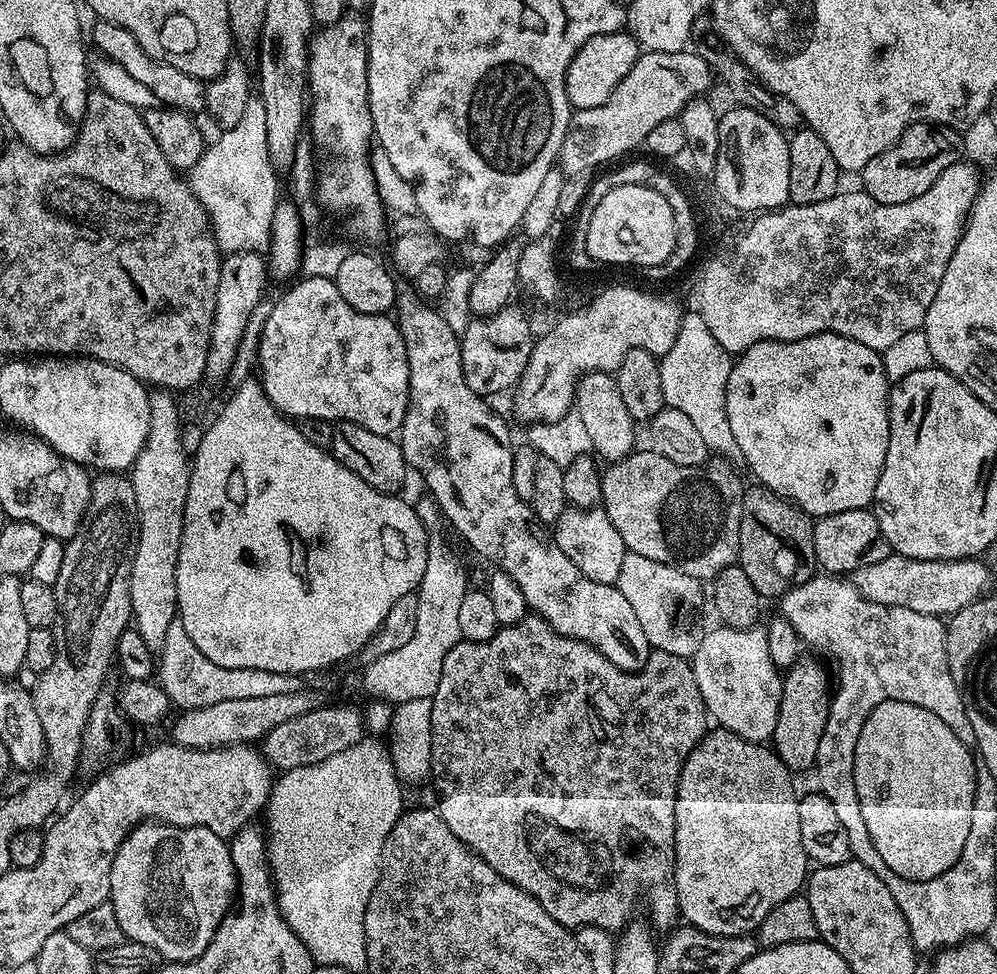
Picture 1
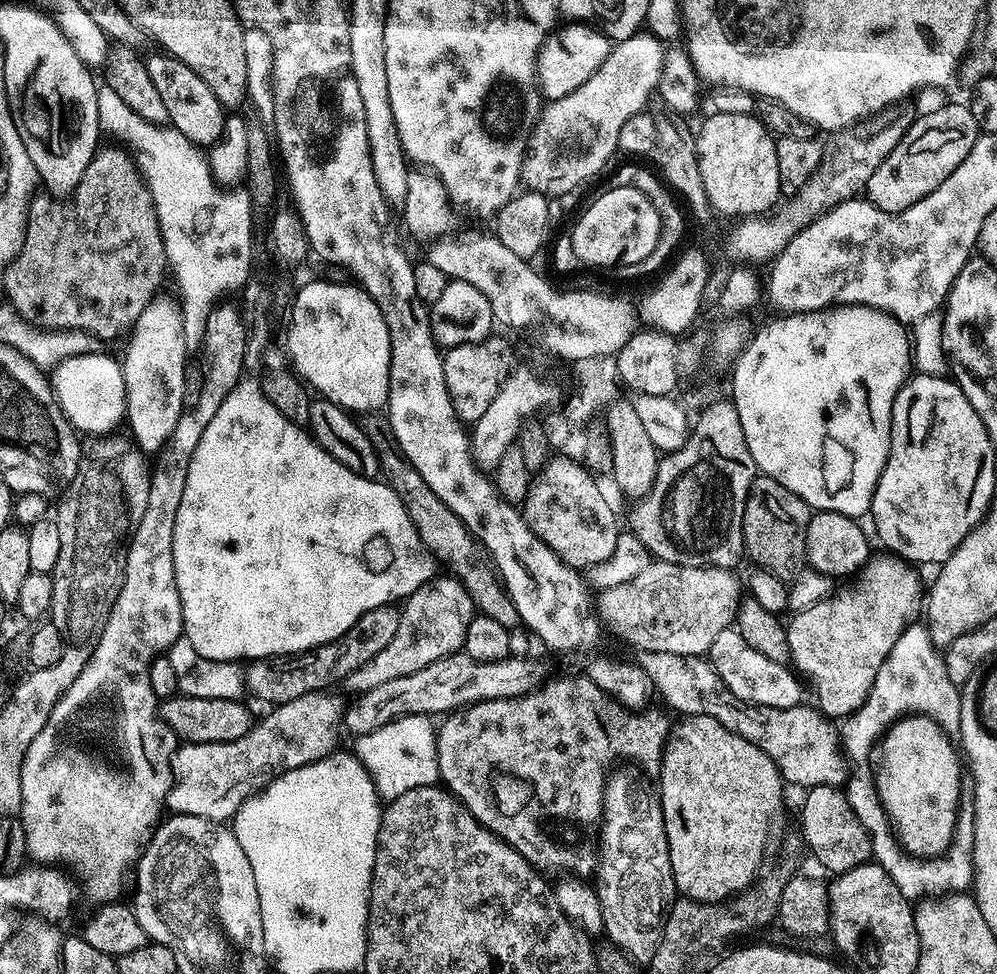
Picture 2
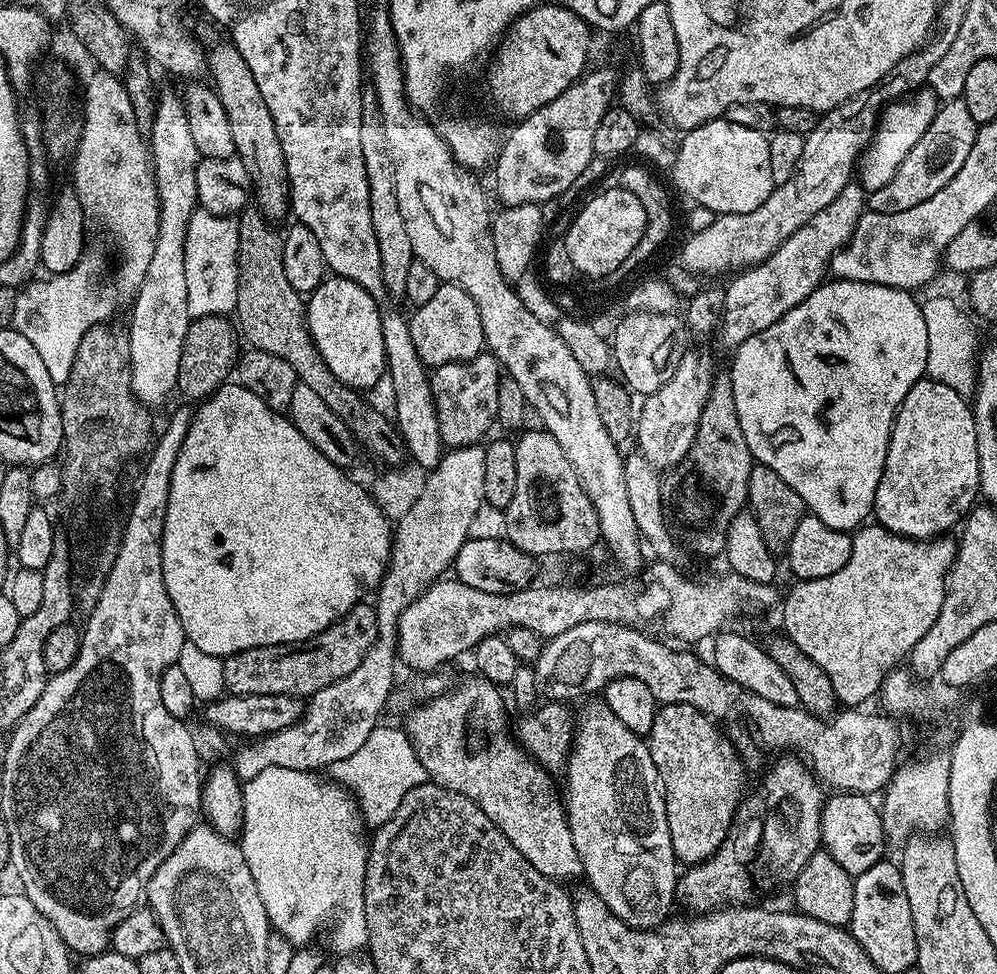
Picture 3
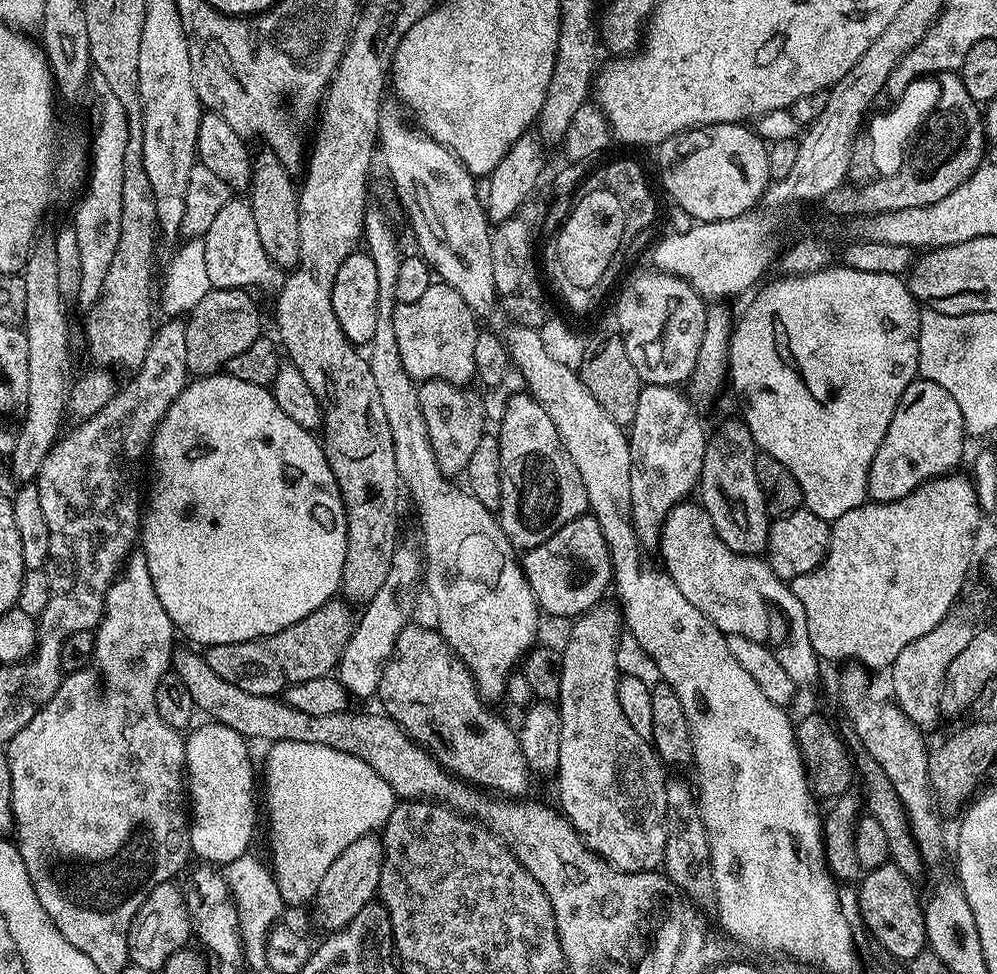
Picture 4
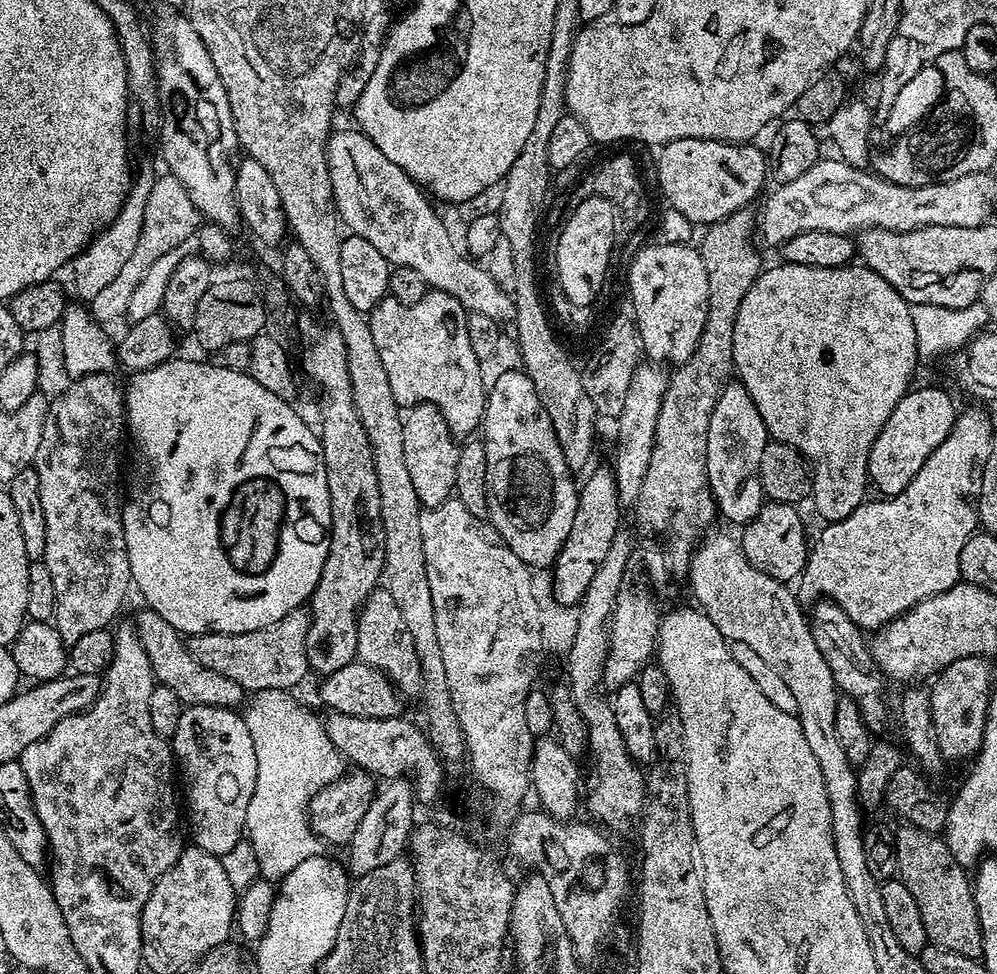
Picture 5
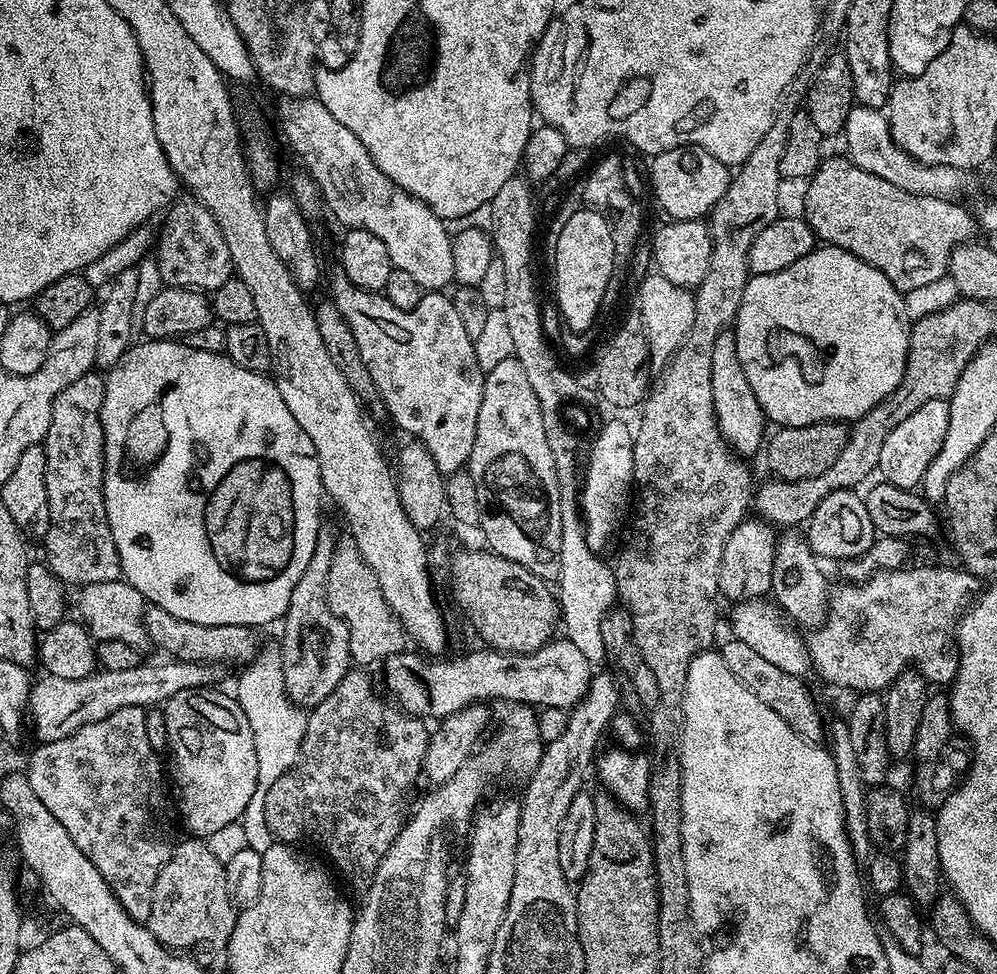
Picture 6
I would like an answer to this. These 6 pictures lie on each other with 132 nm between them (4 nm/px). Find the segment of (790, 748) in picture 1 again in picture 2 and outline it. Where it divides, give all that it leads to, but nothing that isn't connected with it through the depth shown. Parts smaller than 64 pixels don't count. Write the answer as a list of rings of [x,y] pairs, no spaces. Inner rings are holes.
[[[891,554],[883,555],[877,560],[876,557],[869,559],[864,565],[858,578],[860,585],[857,588],[852,588],[841,596],[832,594],[816,605],[797,611],[792,616],[793,620],[787,621],[788,655],[791,667],[805,681],[808,679],[812,683],[812,692],[816,695],[815,707],[819,715],[824,718],[837,718],[836,716],[847,718],[864,703],[881,662],[887,658],[894,642],[898,642],[898,638],[904,634],[905,628],[915,617],[912,615],[919,608],[921,611],[922,588],[920,592],[919,586],[916,585],[917,569]]]

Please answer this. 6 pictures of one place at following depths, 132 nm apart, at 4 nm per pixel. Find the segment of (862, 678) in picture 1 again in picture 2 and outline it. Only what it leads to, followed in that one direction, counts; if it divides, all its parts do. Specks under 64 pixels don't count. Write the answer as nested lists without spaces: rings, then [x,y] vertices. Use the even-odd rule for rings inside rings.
[[[909,623],[904,634],[894,642],[886,659],[881,662],[876,671],[876,677],[868,697],[860,705],[862,714],[858,718],[847,717],[846,722],[866,722],[854,724],[858,730],[864,728],[864,734],[873,732],[877,737],[882,730],[887,729],[886,720],[892,724],[903,714],[919,714],[929,716],[951,738],[959,737],[960,734],[960,690],[957,684],[950,682],[950,674],[946,674],[944,657],[941,649],[930,638],[927,627],[923,623]]]

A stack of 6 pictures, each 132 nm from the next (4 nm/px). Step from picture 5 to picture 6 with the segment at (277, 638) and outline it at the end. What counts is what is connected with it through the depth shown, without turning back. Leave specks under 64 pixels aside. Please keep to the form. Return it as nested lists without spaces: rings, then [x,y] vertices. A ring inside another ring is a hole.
[[[155,606],[144,609],[144,625],[148,631],[148,639],[157,644],[162,651],[174,660],[186,660],[199,664],[223,665],[223,660],[233,660],[239,666],[251,665],[258,653],[256,636],[246,624],[227,624],[226,626],[202,626],[198,622],[186,622],[186,618],[174,618],[174,614],[166,614],[166,610]]]

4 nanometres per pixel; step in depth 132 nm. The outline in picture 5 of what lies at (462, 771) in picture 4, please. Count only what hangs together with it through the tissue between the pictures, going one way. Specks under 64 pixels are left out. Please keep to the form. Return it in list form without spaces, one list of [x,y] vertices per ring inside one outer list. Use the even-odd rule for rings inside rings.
[[[377,586],[366,598],[356,617],[358,626],[358,646],[356,654],[359,663],[374,666],[383,672],[401,693],[415,693],[420,686],[420,668],[418,656],[415,654],[414,642],[406,630],[402,613],[398,610],[397,603],[391,597],[388,589]]]

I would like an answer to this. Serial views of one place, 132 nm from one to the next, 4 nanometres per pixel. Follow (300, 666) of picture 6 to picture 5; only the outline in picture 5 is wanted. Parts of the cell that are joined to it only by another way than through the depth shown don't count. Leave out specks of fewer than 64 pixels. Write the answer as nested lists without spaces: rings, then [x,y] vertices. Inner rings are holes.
[[[308,312],[299,313],[296,330],[302,348],[302,366],[305,374],[320,387],[320,451],[326,466],[326,482],[330,490],[330,514],[332,530],[328,557],[322,566],[322,574],[318,578],[318,586],[310,597],[310,619],[306,634],[306,654],[308,666],[313,673],[320,672],[326,677],[334,670],[342,670],[342,666],[353,663],[357,659],[358,626],[356,617],[366,598],[381,583],[384,570],[384,530],[380,517],[378,477],[375,474],[374,457],[371,454],[370,440],[366,436],[362,422],[355,410],[354,398],[351,397],[350,374],[346,348],[342,335],[333,326],[327,328]]]

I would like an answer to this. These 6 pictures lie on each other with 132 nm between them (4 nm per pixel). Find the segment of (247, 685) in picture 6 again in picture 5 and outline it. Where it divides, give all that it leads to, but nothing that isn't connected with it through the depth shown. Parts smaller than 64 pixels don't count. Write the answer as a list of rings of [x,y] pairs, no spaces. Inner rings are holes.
[[[285,689],[260,691],[251,697],[252,702],[250,700],[244,710],[247,729],[254,744],[255,760],[258,762],[255,790],[246,810],[245,835],[254,848],[259,875],[273,882],[282,880],[299,862],[321,853],[322,842],[308,821],[309,802],[318,790],[332,784],[346,770],[343,757],[324,732],[323,721],[288,696]]]

